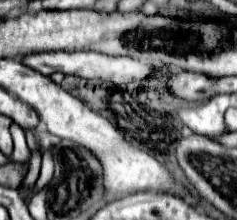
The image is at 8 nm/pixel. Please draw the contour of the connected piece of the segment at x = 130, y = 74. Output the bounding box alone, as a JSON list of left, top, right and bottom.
[22,51,156,83]

